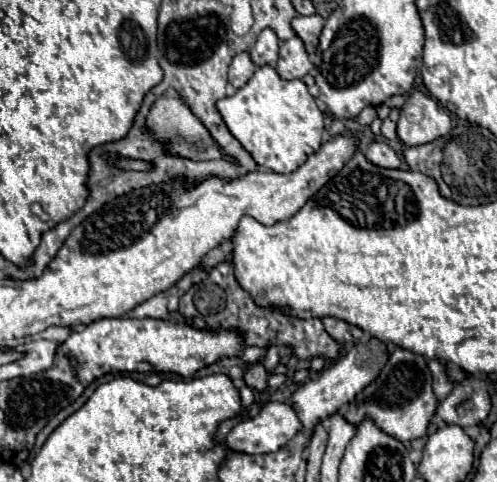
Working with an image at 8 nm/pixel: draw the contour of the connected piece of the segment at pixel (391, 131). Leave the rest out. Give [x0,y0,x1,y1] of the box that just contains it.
[381,108,399,140]

